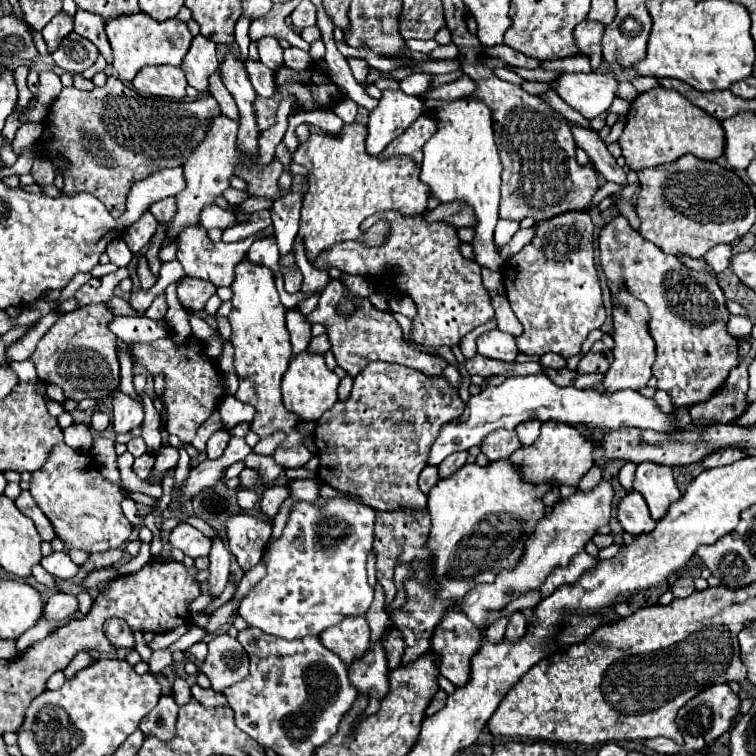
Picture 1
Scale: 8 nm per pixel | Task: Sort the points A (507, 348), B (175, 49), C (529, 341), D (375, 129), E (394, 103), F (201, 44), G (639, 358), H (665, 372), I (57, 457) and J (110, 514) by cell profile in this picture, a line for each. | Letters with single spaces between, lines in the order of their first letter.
A
B
C
D E
F
G
H
I J

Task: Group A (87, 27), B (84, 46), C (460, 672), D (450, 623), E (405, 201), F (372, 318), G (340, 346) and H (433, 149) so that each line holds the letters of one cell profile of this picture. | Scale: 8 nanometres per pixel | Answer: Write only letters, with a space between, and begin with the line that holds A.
A
B
C D
E
F G
H

